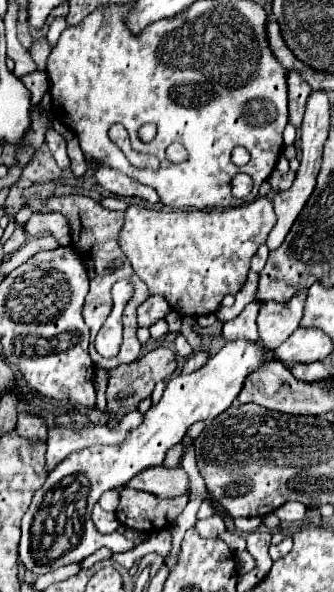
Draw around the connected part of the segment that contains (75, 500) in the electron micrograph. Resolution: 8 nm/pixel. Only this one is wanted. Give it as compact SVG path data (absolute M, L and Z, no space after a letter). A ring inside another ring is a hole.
M234 341L234 343L224 345L206 363L206 367L202 367L202 369L190 373L190 375L172 377L166 385L166 391L164 391L162 399L142 415L142 423L136 429L132 429L120 445L92 445L92 447L74 451L62 463L58 463L50 471L46 483L36 491L26 515L22 517L22 537L20 537L20 545L18 545L18 555L20 555L20 561L24 563L24 567L28 571L32 571L34 575L44 575L44 573L54 571L62 565L84 561L90 553L98 551L100 547L108 547L110 551L116 553L116 551L130 551L136 545L140 545L140 541L132 543L124 535L102 535L102 533L98 533L98 529L94 527L94 523L90 519L94 503L100 499L100 495L104 491L114 489L114 487L124 487L140 471L162 465L162 461L166 457L166 451L182 441L184 433L190 429L192 423L204 421L204 419L214 419L222 411L226 411L232 405L232 401L238 397L238 393L244 385L244 379L250 375L250 371L254 371L256 367L262 365L264 357L274 359L272 351L268 351L266 347L262 347L258 343L252 343L252 341Z

